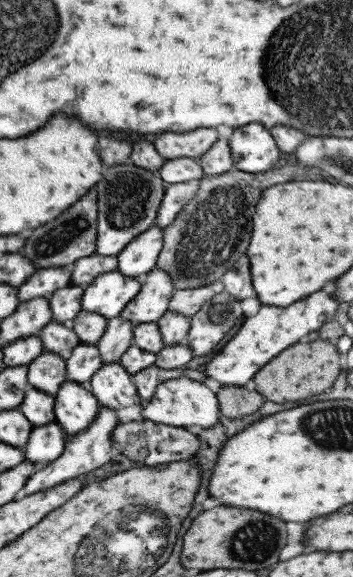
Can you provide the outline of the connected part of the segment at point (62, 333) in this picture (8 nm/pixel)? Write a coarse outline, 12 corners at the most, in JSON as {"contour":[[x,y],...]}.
{"contour":[[51,319],[38,335],[42,351],[63,360],[79,339],[66,323]]}

